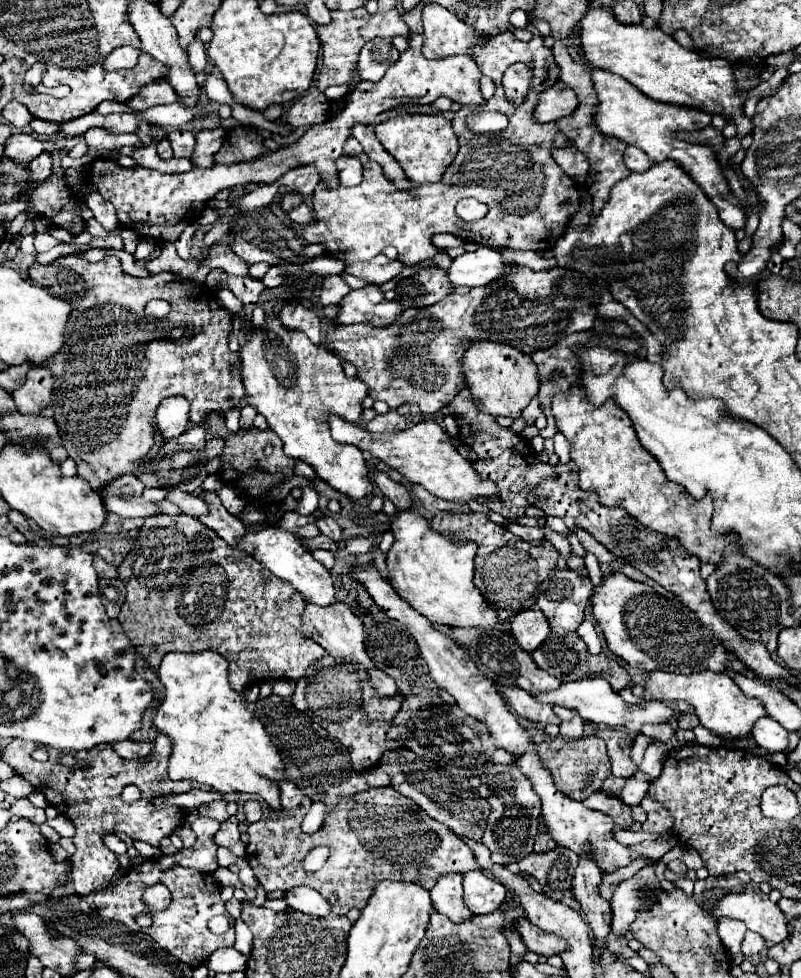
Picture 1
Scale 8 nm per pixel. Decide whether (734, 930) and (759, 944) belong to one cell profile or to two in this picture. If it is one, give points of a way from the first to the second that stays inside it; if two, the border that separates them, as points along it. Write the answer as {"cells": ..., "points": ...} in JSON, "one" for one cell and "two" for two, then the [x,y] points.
{"cells":"two","points":[[742,953],[742,942],[745,933],[748,930]]}

